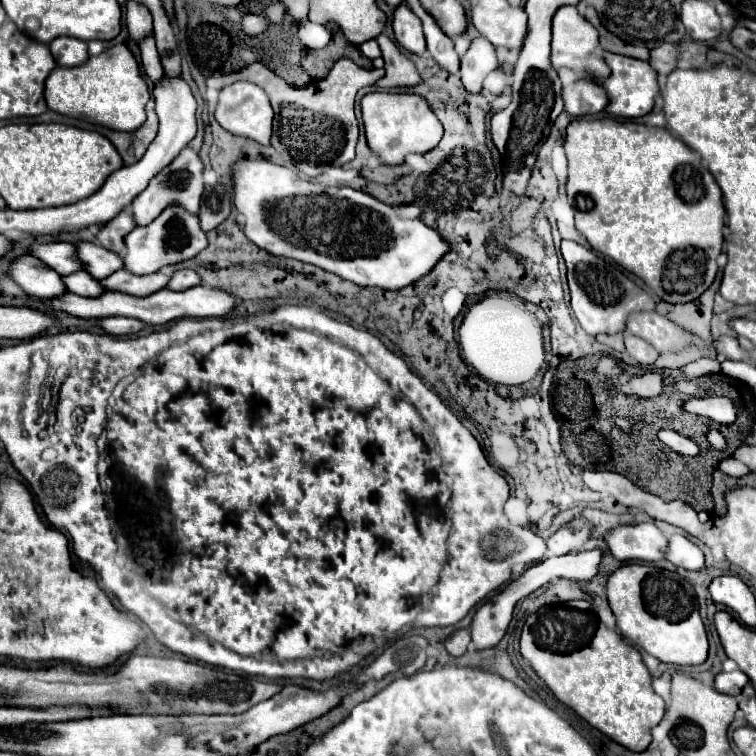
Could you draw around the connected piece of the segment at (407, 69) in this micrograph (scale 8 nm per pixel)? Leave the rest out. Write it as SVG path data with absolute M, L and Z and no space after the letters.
M380 36L378 38L382 58L384 58L384 70L386 76L376 82L378 88L400 88L400 86L416 86L420 82L420 74L416 66L398 50L398 46L388 38Z

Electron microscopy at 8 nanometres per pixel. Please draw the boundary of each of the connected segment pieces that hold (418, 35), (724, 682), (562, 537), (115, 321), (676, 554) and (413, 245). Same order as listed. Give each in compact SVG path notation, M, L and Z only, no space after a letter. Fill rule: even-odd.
M400 4L400 8L394 10L392 26L394 26L394 38L402 48L406 48L408 52L412 52L416 56L426 54L422 24L406 4Z
M742 670L720 672L716 676L716 690L730 696L738 696L746 684L748 684L748 676Z
M584 520L584 524L580 526L566 526L566 528L560 528L554 536L548 538L548 548L552 554L560 556L560 554L568 554L572 550L582 550L588 542L588 532L590 532L592 524Z
M112 316L112 318L104 318L104 320L96 320L98 326L112 336L124 336L124 334L134 334L138 332L144 322L134 320L134 318L120 318L120 316Z
M680 534L668 536L664 558L686 570L700 570L704 566L702 550L696 544L692 544L686 536L680 536Z
M258 158L232 164L234 208L246 218L244 234L274 256L320 264L358 286L400 290L426 276L450 252L448 242L420 220L402 218L368 192L300 180L290 168ZM246 198L262 198L260 202Z

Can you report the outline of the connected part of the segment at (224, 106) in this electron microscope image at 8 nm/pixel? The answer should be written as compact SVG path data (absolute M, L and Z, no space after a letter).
M234 82L226 88L222 88L220 100L216 106L216 120L230 134L244 136L244 138L250 138L250 140L256 140L256 142L268 146L270 134L272 134L272 118L274 118L274 114L272 114L270 100L260 86L256 86L252 82Z

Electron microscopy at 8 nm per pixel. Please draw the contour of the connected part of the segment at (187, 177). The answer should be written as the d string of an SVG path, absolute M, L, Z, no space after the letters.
M184 148L176 160L172 160L172 164L168 164L168 168L164 168L164 172L158 172L152 182L148 184L148 188L144 188L144 192L140 192L136 196L136 200L132 202L132 214L136 220L136 226L146 226L150 224L156 216L160 216L160 212L172 204L180 204L180 208L188 208L188 212L196 214L200 208L200 196L202 196L204 184L202 184L202 162L198 158L198 154L190 148Z

